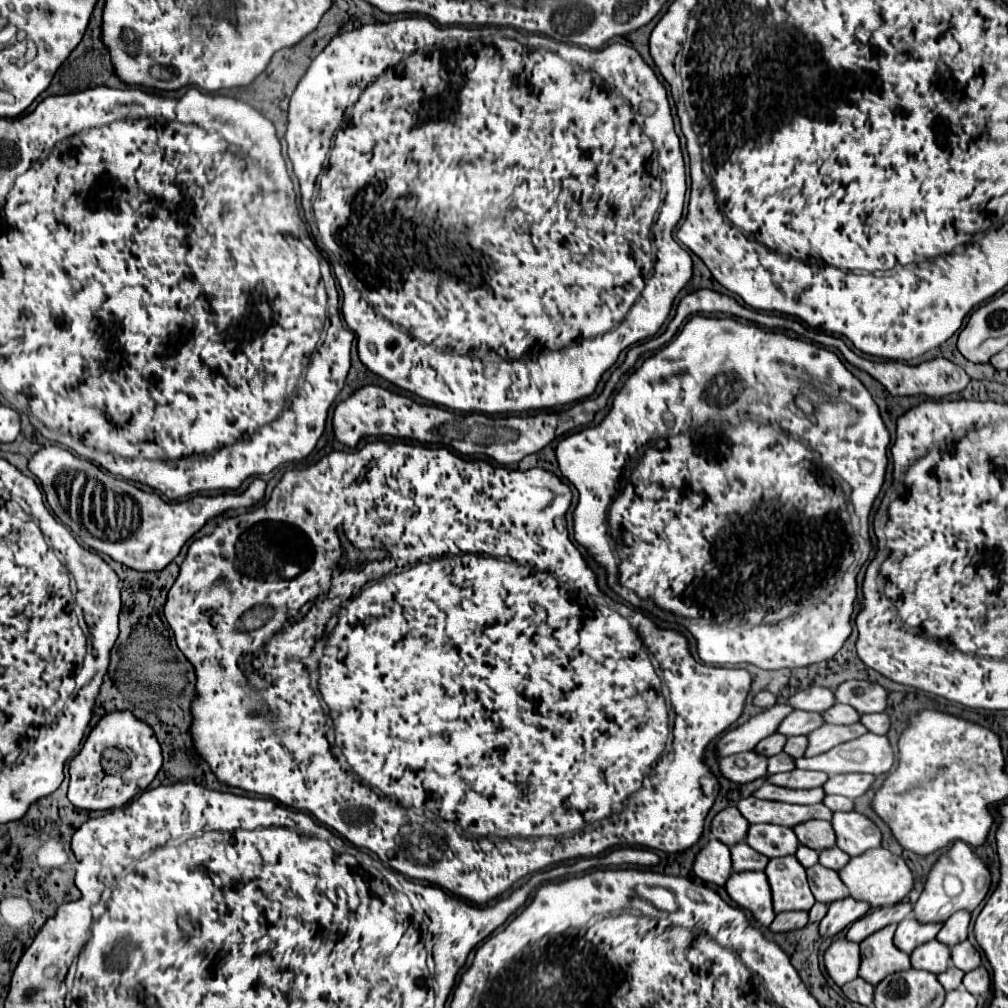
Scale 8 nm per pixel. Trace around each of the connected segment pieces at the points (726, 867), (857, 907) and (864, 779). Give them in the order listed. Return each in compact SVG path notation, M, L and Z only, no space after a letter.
M717 838L709 840L707 846L697 854L693 870L701 880L723 886L733 872L729 846L723 842L717 842Z
M843 898L843 900L831 902L827 916L819 924L819 934L823 938L831 938L831 936L839 934L843 928L847 928L855 920L863 918L869 912L869 908L871 906L867 902L859 902L853 898Z
M837 774L831 776L825 782L825 792L827 794L841 794L851 800L863 796L875 782L875 776L871 774Z

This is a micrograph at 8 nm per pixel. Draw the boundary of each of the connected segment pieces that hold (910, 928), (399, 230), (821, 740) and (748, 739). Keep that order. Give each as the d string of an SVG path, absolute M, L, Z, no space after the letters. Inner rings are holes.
M913 916L905 918L895 932L895 946L903 952L913 952L917 946L933 940L943 924L919 924Z
M418 15L387 23L365 24L353 32L335 36L327 44L327 48L311 62L307 74L297 84L289 102L289 124L285 140L289 144L293 174L297 176L301 188L304 218L308 223L315 212L315 222L323 246L335 256L339 254L337 258L343 262L343 266L335 266L335 276L343 290L341 310L349 330L357 338L361 362L387 382L409 390L411 394L417 394L437 406L459 410L463 414L527 412L565 406L591 396L603 372L607 372L617 362L623 350L659 332L671 312L675 296L693 276L693 262L687 250L673 250L673 256L667 254L665 262L653 262L651 226L661 202L661 166L657 164L657 152L663 154L663 146L667 154L679 152L679 136L673 130L673 117L665 86L631 46L609 44L603 50L589 52L585 48L546 37L529 34L525 38L527 46L523 46L515 38L505 36L503 28L435 26L427 16ZM643 100L653 104L651 114L639 114ZM649 126L659 128L659 134L655 132L649 138ZM383 154L393 158L387 158L385 168L379 168L383 166ZM317 174L319 192L313 202ZM387 198L391 200L389 228Z
M823 724L821 728L813 730L807 738L809 738L809 748L807 748L807 756L817 756L823 754L827 750L831 750L833 746L839 746L843 742L849 742L853 738L859 738L863 732L867 732L867 728L863 724L851 724L851 726L835 726L835 724Z
M775 704L773 708L767 708L761 714L753 716L743 726L729 730L717 744L719 756L731 756L731 754L739 754L745 750L753 750L763 738L777 732L779 722L783 722L783 718L791 712L793 712L791 706Z

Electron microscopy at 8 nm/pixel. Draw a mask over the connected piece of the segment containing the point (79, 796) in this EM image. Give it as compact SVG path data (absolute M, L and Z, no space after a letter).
M129 710L109 712L97 722L79 754L69 762L69 800L83 810L121 808L153 782L161 764L161 744L153 728Z

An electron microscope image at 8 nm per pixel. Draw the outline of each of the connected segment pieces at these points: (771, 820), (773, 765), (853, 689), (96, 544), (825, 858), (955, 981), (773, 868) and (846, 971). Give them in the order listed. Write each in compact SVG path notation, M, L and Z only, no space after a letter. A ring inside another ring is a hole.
M749 796L737 804L739 812L751 822L767 822L767 824L781 824L781 826L797 826L799 822L807 820L831 820L833 812L827 810L823 804L813 806L799 806L799 804L787 804L787 802L775 802L775 800L761 800L755 796Z
M779 752L779 754L775 754L775 756L769 758L767 772L769 774L779 774L779 772L789 772L791 768L795 768L795 758L791 758L789 754Z
M849 680L835 690L835 696L837 696L837 702L853 706L861 714L875 714L875 712L887 710L889 692L883 686L873 682Z
M57 444L41 448L29 460L29 470L41 480L53 514L83 540L83 544L139 572L163 570L209 518L231 508L251 508L265 494L265 480L255 478L243 492L167 502L159 494L145 492L127 480L115 478L91 460L79 458ZM75 512L79 512L79 518L75 518Z
M829 848L829 850L821 850L819 852L819 864L831 868L831 870L841 870L847 866L847 862L851 860L849 854L845 854L839 848Z
M949 966L949 970L941 972L937 978L939 978L939 982L943 984L943 988L945 988L945 990L955 990L955 988L959 988L959 986L961 986L963 976L965 976L965 972L955 970L955 966Z
M795 856L771 858L765 874L773 890L775 912L809 910L815 904L815 896L811 894L805 868L797 862Z
M847 938L835 940L825 952L825 968L837 986L843 986L859 976L859 944Z

